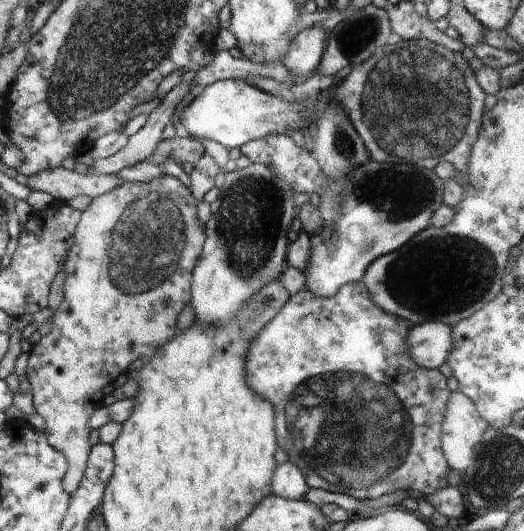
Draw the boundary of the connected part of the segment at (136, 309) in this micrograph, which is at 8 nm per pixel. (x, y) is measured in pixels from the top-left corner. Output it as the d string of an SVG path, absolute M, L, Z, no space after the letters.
M164 173L162 177L144 182L123 182L102 197L96 198L90 209L83 212L82 221L76 230L76 245L72 247L70 255L68 255L65 263L66 281L65 281L65 297L61 306L55 311L56 316L53 319L51 332L42 337L41 341L33 347L29 368L26 378L31 383L34 389L34 405L40 415L46 419L48 423L48 437L51 439L52 445L59 448L68 457L71 464L71 470L68 471L67 477L64 480L64 485L70 495L74 495L76 491L82 487L82 482L87 474L89 462L91 461L91 453L93 446L90 445L90 433L94 429L90 428L90 419L98 409L104 407L104 399L110 394L113 384L120 375L127 374L130 365L137 359L144 361L151 360L152 357L160 354L162 347L166 343L170 343L178 330L178 319L182 315L182 311L191 303L191 278L194 274L194 269L199 258L202 257L204 243L204 227L198 217L196 217L196 199L192 197L184 182L174 175Z

